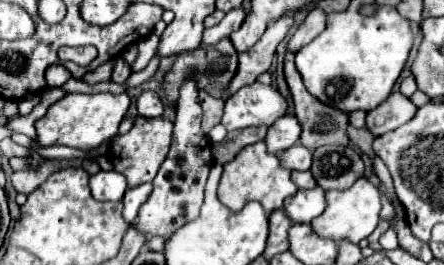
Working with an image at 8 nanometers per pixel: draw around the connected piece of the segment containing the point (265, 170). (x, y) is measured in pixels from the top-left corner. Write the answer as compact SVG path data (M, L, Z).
M257 142L253 146L247 146L235 156L233 162L227 162L223 166L221 182L217 188L219 200L231 208L233 212L239 212L247 202L257 200L267 214L283 206L283 200L293 196L297 192L297 186L291 182L291 172L285 170L279 164L279 158L275 154L269 154L265 148L265 142Z

